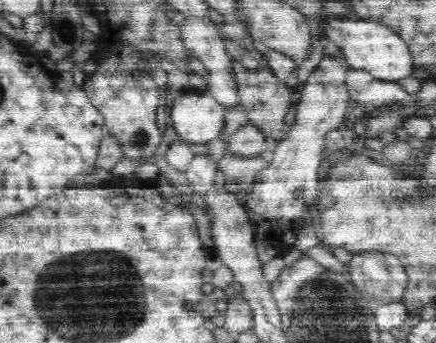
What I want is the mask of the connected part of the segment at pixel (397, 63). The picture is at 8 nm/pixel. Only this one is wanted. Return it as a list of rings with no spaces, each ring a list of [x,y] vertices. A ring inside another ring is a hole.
[[[350,16],[348,19],[332,19],[325,25],[325,37],[332,40],[340,48],[342,54],[348,58],[348,63],[354,69],[367,69],[372,72],[376,80],[397,81],[409,77],[417,68],[411,47],[404,38],[396,33],[384,22],[357,18]]]

